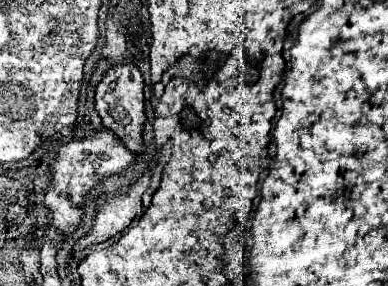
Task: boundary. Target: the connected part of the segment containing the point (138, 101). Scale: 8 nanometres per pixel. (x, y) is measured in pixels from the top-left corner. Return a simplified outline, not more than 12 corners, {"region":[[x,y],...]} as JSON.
{"region":[[111,65],[95,109],[131,151],[141,151],[143,77]]}

